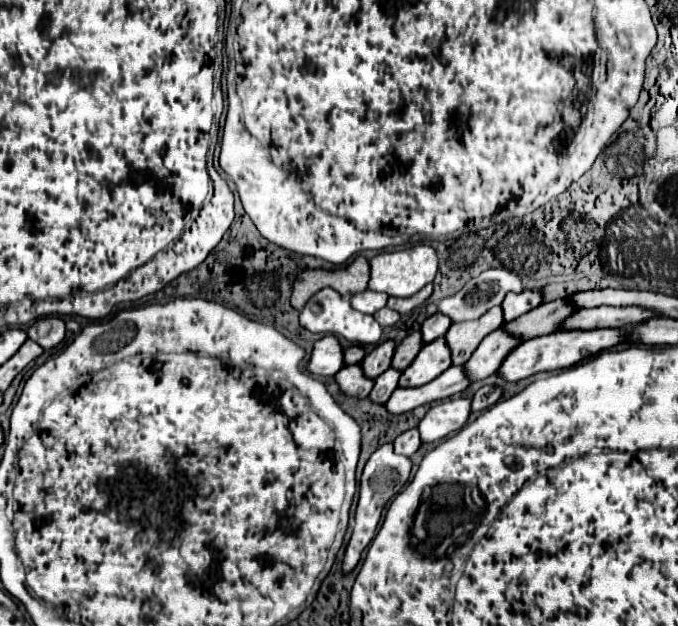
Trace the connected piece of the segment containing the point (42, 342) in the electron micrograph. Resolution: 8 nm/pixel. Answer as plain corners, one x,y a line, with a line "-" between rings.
42,317
34,325
30,325
26,329
26,333
42,349
52,349
64,339
66,327
64,327
64,321
60,317

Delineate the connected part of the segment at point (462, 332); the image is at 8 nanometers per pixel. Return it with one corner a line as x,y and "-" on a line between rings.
492,307
476,321
464,321
464,323
452,323
448,333
444,335
450,353
452,353
452,365
464,365
466,359
472,355
472,351
478,347
478,343
490,333
496,331
504,323
502,309

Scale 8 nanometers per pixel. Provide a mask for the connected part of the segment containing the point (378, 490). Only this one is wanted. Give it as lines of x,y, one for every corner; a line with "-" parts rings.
386,443
382,447
378,447
364,471
362,471
362,479
360,479
360,499
358,499
358,505
356,505
356,511
354,511
354,529
352,529
352,537
350,537
350,543
346,547
346,557
344,557
344,571
352,571
364,551
364,547
374,539
376,535
376,527
378,527
378,521
380,521
380,515
382,515
382,509
386,507
386,503
396,497
406,481
408,481
408,475
410,475
410,459
408,457
402,457
402,455
396,455
394,449
392,449
392,443

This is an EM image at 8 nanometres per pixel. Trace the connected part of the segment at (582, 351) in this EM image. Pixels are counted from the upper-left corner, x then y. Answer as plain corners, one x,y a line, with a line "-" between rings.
596,329
596,331
554,331
550,335
544,337
536,337
536,339
528,339
522,341
518,347
514,347
506,359
500,363
496,375
502,377
508,383
516,383
520,379
526,379
534,373
540,371
556,371
556,369
564,369
570,365
576,365
578,361
608,349
612,345
618,345
620,341
624,341
624,333
620,329

